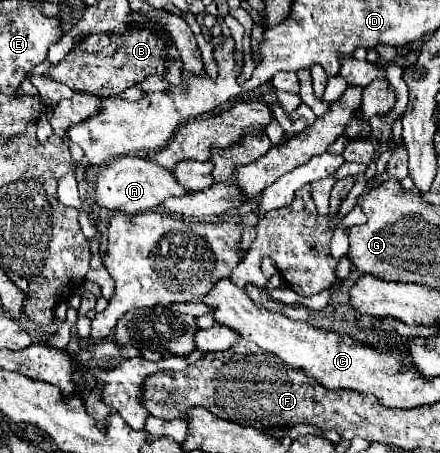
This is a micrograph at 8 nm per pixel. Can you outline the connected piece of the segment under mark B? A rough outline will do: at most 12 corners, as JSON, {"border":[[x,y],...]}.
{"border":[[146,26],[90,34],[46,74],[116,96],[164,78],[166,42]]}

